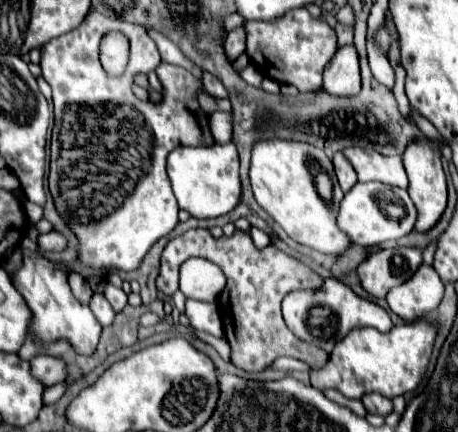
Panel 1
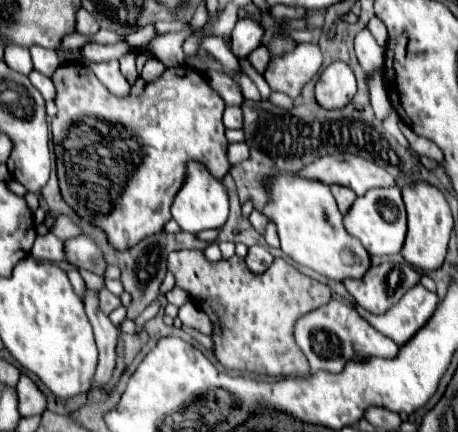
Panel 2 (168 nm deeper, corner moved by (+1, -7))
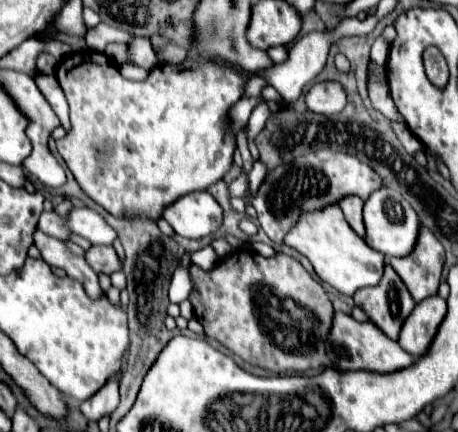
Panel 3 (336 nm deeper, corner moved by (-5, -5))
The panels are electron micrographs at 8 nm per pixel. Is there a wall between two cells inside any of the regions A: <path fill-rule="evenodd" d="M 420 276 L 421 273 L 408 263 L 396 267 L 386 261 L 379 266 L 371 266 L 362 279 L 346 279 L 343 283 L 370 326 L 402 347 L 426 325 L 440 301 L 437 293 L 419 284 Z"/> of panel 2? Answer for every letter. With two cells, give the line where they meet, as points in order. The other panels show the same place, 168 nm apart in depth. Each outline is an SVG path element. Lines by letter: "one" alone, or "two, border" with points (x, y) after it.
A: two, border (418, 283), (385, 312), (380, 314), (364, 312)

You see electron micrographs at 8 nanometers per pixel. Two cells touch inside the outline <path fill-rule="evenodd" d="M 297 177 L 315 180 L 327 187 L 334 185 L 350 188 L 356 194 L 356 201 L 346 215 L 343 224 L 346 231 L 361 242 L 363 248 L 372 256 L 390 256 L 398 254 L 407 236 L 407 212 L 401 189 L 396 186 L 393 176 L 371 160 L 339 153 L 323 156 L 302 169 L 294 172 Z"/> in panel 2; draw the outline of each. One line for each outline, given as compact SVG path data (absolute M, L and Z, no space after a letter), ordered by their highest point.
M339 153L323 156L302 169L294 172L297 177L315 180L327 187L334 185L350 188L356 197L364 196L368 190L394 186L396 182L385 168L371 160Z
M394 185L368 190L364 196L357 197L348 213L343 215L343 224L372 256L398 254L407 236L407 212L401 189Z

